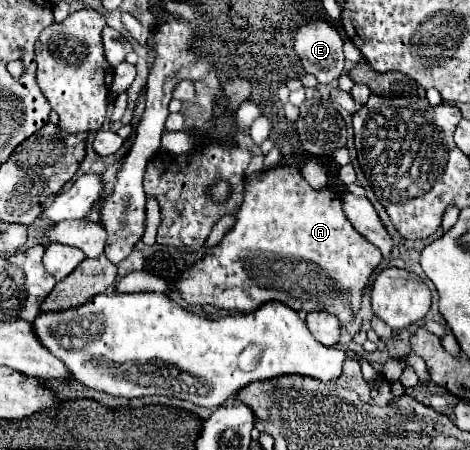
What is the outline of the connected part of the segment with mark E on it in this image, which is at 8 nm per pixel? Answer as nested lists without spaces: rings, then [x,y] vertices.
[[[324,20],[304,22],[294,32],[294,52],[306,72],[314,74],[320,84],[328,84],[342,74],[344,54],[342,38]]]

